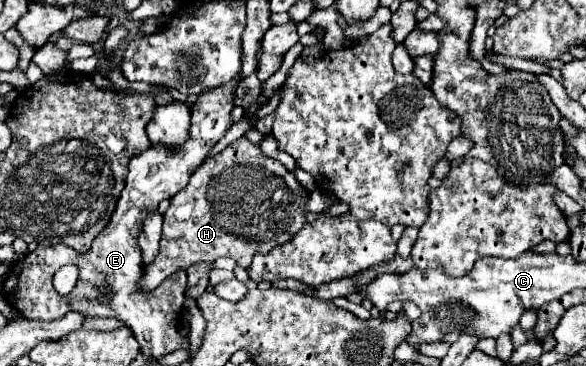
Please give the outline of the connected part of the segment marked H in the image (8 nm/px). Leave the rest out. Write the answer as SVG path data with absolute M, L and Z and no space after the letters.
M240 137L222 153L202 163L190 177L190 183L170 199L170 207L164 213L160 253L154 259L154 263L146 267L146 273L140 281L142 289L154 289L168 275L180 269L188 269L196 263L214 263L220 257L232 257L240 267L248 269L256 253L270 253L274 247L284 245L302 227L306 227L308 197L310 195L304 189L304 185L280 161L266 157L258 145L250 143L246 137Z

